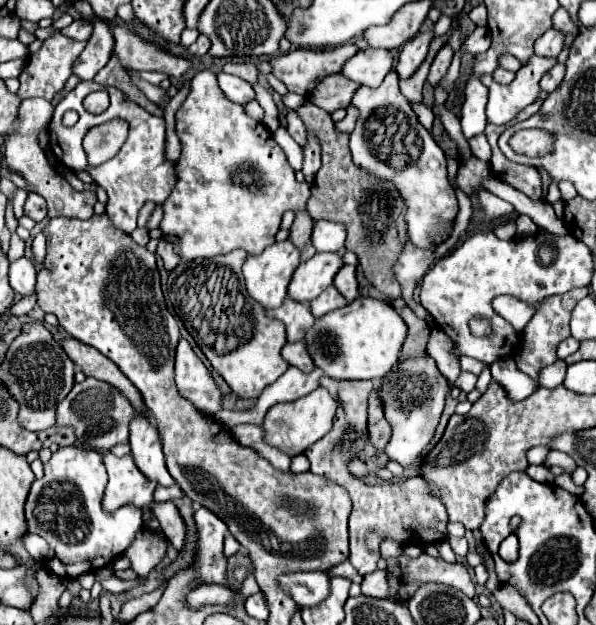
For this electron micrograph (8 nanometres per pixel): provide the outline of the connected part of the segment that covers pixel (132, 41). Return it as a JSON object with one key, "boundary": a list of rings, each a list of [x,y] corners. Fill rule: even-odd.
{"boundary":[[[116,26],[112,30],[112,34],[116,40],[116,46],[114,46],[116,54],[124,68],[132,68],[138,72],[158,70],[168,76],[182,78],[192,66],[188,60],[184,60],[180,56],[172,56],[170,52],[164,52],[162,48],[158,48],[150,42],[144,42],[128,26]]]}

